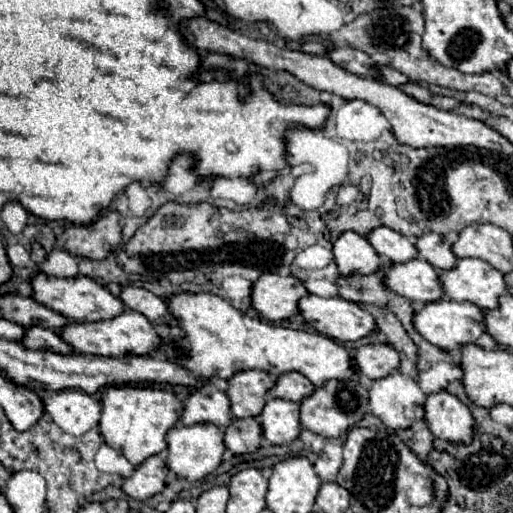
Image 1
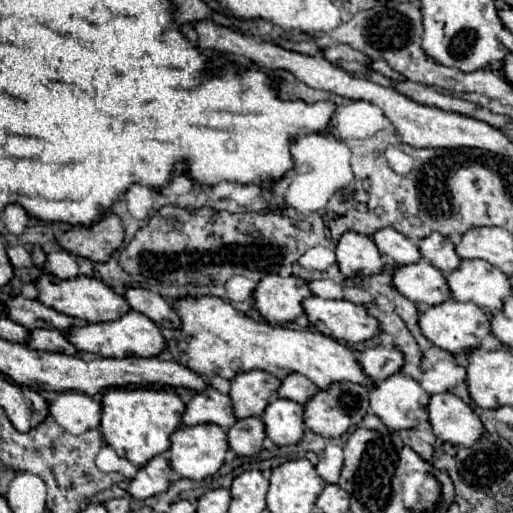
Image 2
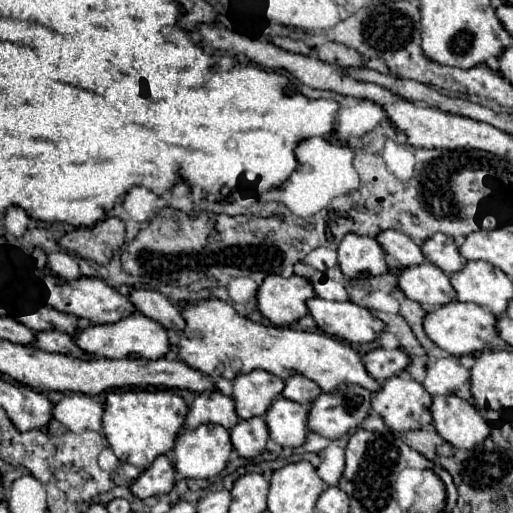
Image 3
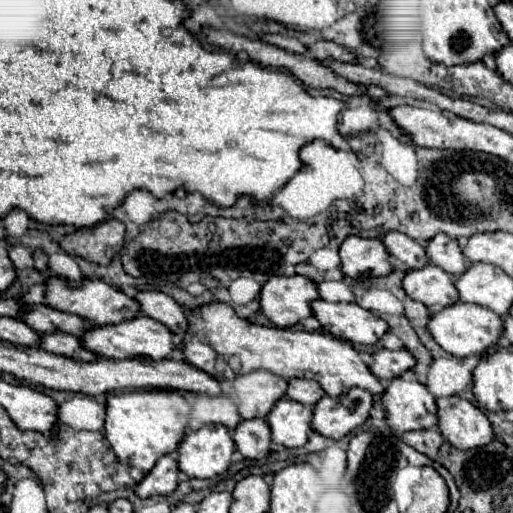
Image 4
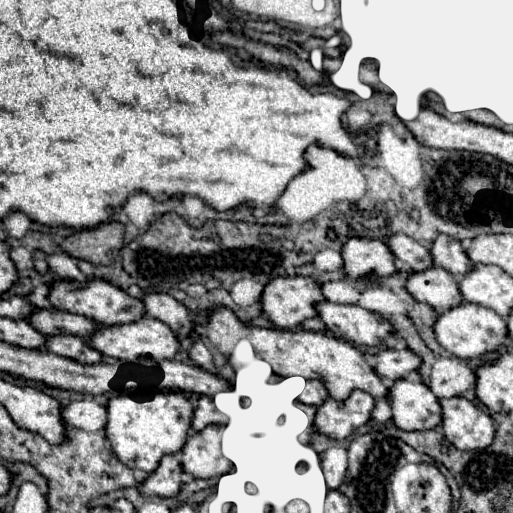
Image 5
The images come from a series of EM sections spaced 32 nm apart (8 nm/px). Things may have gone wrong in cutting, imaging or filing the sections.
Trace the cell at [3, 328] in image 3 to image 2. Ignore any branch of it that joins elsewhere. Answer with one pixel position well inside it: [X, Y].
[0, 326]

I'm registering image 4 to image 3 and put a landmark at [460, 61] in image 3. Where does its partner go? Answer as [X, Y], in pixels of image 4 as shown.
[460, 61]

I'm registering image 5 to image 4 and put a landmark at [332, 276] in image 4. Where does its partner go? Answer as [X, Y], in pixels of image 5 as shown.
[332, 276]

